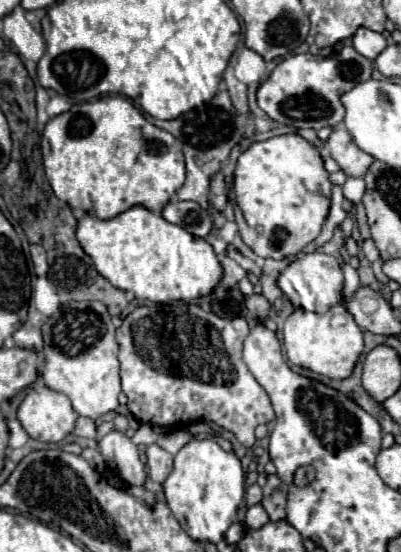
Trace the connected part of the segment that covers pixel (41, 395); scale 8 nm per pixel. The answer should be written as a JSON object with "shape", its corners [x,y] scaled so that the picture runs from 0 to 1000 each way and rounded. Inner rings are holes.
{"shape":[[[85,699],[45,739],[45,761],[75,793],[100,801],[150,801],[180,779],[190,746],[175,721],[125,707],[120,699]]]}

